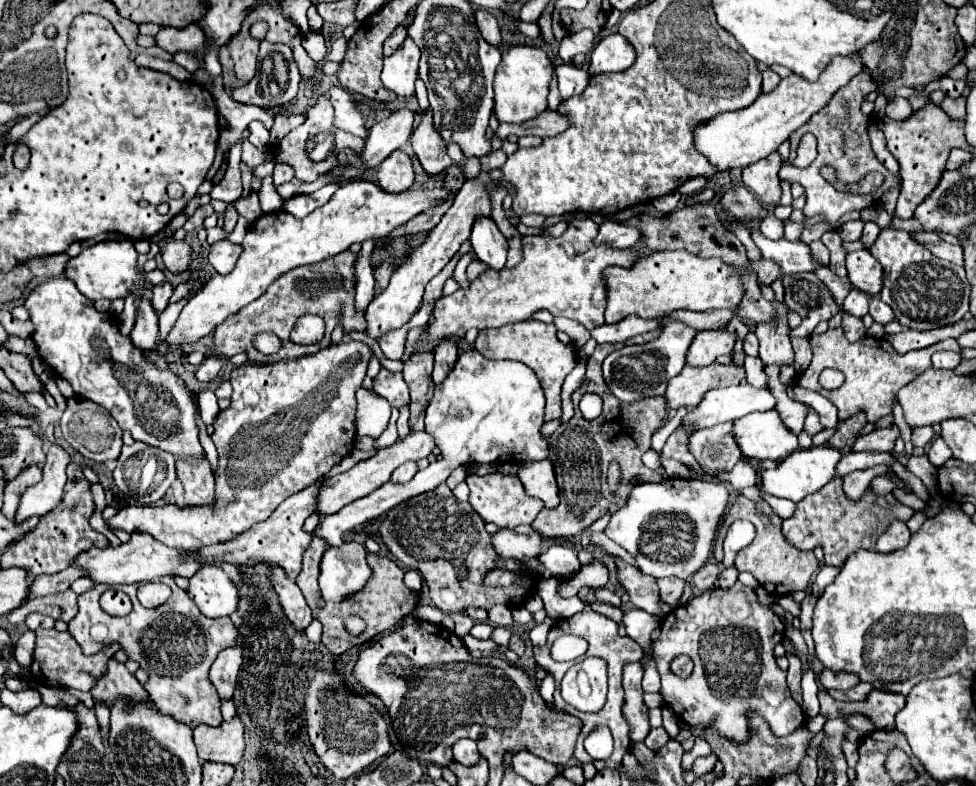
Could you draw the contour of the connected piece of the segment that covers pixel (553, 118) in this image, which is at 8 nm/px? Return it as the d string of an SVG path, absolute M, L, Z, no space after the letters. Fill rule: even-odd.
M543 112L539 114L537 118L529 120L529 122L523 122L523 124L499 124L497 128L497 138L499 140L507 140L507 136L515 134L515 136L553 136L553 134L559 134L561 130L565 130L567 126L567 120L565 116L561 114L555 114L555 112Z

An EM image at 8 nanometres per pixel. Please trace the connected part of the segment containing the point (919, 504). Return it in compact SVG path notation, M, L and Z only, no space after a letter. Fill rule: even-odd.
M895 490L893 492L897 498L901 498L901 503L909 506L915 510L915 512L919 510L924 510L926 507L926 503L922 501L920 498L915 496L914 493L907 494L904 490Z

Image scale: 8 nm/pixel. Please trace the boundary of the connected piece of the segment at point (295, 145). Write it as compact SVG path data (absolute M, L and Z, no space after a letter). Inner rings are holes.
M319 98L313 108L307 110L307 120L293 128L285 138L281 138L279 144L271 148L273 162L275 164L289 164L295 170L295 178L301 182L315 182L321 174L329 172L333 168L333 162L337 160L337 150L351 148L351 150L361 150L363 138L353 136L333 124L333 106L327 98Z

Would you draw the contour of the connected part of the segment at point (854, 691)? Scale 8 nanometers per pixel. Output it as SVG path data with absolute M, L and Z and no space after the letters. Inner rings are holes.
M859 682L857 686L853 686L853 688L849 688L849 690L829 690L829 694L831 694L835 700L849 700L849 702L863 700L869 692L871 692L871 686L865 684L865 682Z

